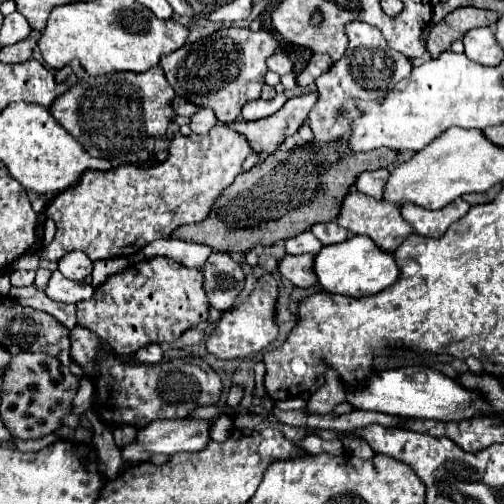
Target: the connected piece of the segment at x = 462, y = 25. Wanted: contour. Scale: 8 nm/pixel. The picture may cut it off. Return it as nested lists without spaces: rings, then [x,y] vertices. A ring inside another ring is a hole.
[[[476,7],[454,9],[438,25],[428,27],[426,47],[432,57],[438,57],[440,53],[444,53],[450,47],[452,41],[462,39],[462,35],[468,29],[494,25],[496,19],[498,19],[498,15],[494,11],[486,11],[486,9],[476,9]]]

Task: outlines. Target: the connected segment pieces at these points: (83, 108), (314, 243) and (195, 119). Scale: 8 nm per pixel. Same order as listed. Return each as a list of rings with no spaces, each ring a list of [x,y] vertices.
[[[72,61],[70,67],[78,77],[78,83],[68,93],[64,93],[56,105],[52,105],[50,113],[82,143],[90,155],[104,157],[118,165],[120,157],[142,151],[144,139],[148,135],[160,137],[166,133],[174,113],[170,107],[174,89],[168,85],[160,67],[152,67],[144,73],[110,73],[98,77],[84,73],[78,61]]]
[[[304,231],[304,233],[288,239],[284,243],[284,247],[286,247],[286,253],[288,255],[302,255],[302,253],[316,255],[322,249],[322,243],[310,231]]]
[[[200,109],[198,113],[194,113],[190,117],[190,129],[194,133],[208,133],[212,129],[212,125],[216,125],[216,117],[212,113],[212,109]]]

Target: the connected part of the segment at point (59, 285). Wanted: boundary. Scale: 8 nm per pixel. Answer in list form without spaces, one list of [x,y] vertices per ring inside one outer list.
[[[54,271],[46,285],[46,295],[62,303],[80,303],[94,295],[94,287],[84,281],[66,279],[64,275],[60,275],[60,271]]]

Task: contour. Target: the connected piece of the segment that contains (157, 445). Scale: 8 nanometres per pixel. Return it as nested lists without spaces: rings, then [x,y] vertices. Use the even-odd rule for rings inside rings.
[[[172,419],[172,421],[152,421],[152,425],[148,425],[146,429],[138,431],[138,439],[134,445],[126,445],[122,449],[122,459],[128,465],[136,465],[146,461],[148,455],[152,453],[164,453],[164,455],[172,455],[172,453],[198,453],[202,449],[206,449],[206,445],[210,443],[210,429],[212,429],[212,421],[208,419]]]

